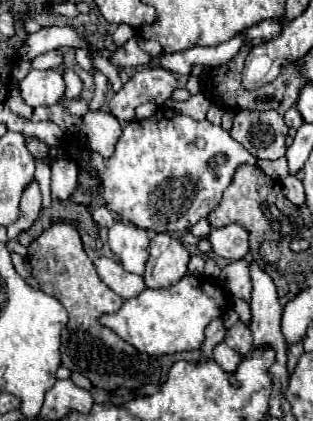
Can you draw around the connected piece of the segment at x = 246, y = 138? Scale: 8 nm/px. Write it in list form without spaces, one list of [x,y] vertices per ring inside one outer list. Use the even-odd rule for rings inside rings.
[[[237,111],[231,137],[259,159],[285,157],[289,127],[277,111]]]

